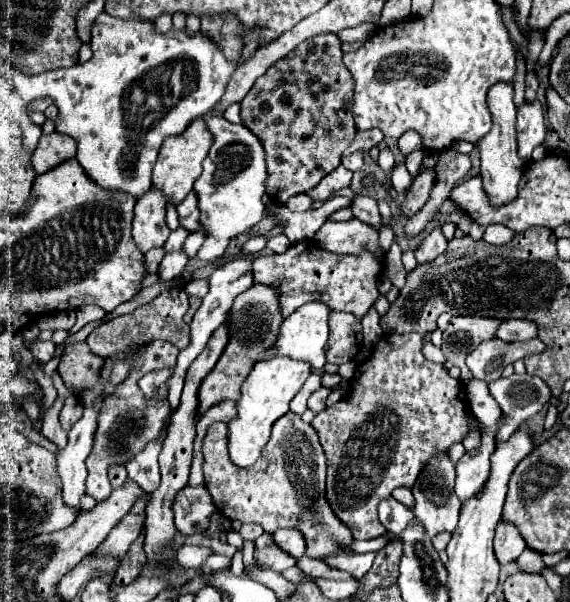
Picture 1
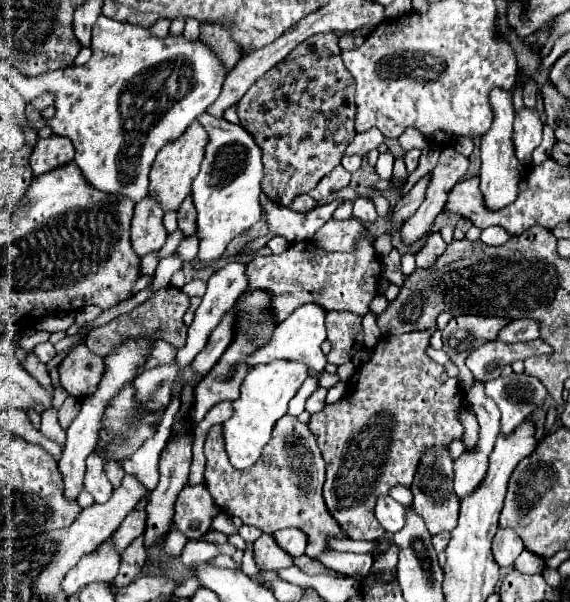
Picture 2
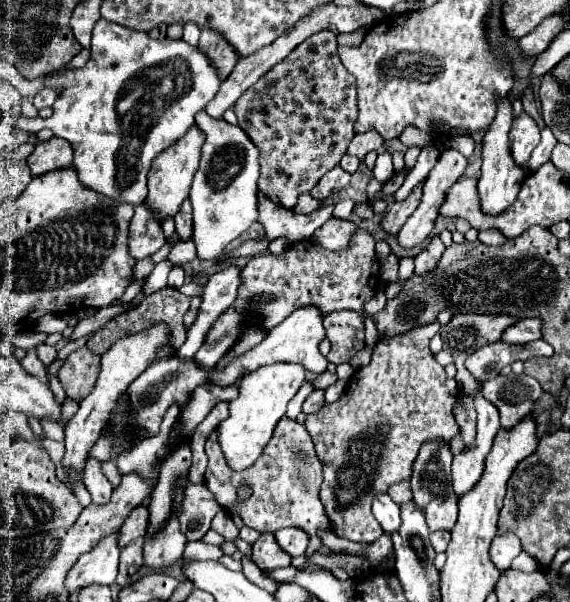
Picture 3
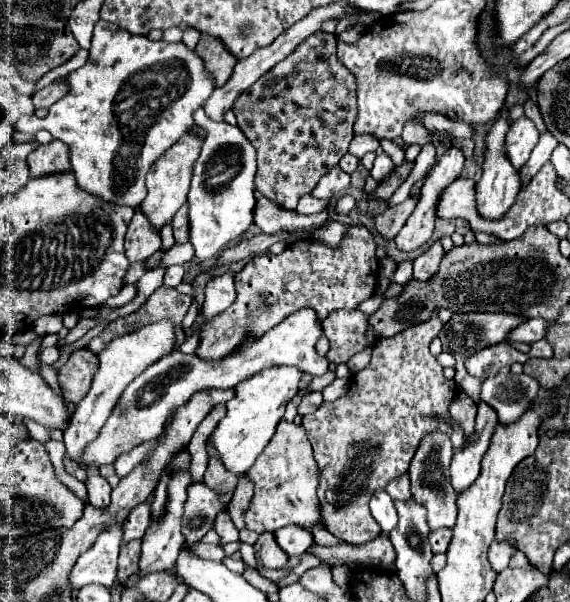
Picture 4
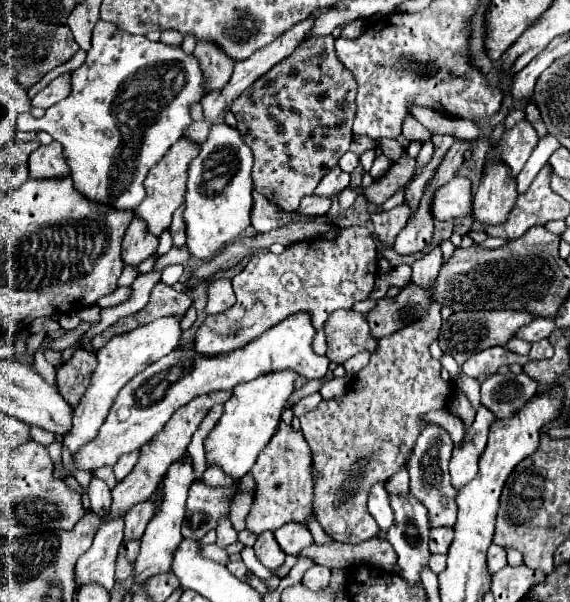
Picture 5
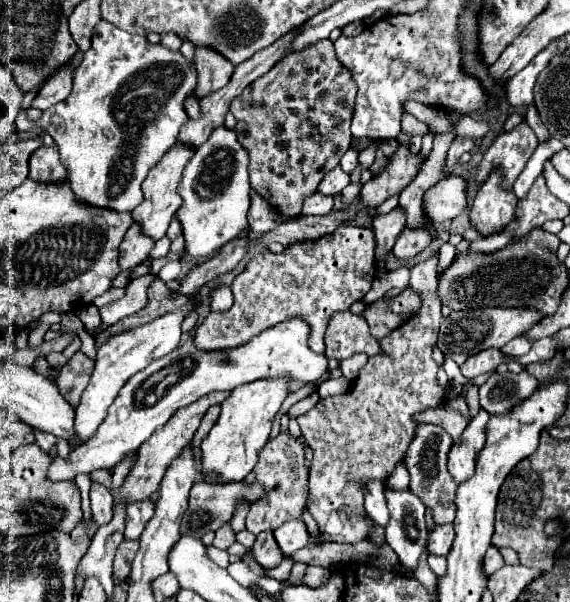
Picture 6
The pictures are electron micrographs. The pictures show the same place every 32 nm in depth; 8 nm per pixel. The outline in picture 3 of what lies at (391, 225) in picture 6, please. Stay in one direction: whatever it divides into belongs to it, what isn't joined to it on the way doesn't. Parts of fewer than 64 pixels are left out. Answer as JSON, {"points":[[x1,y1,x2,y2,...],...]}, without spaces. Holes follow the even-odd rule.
{"points":[[424,180,414,186,414,190,410,192,410,196,406,200,394,202,388,208,388,212,386,212,384,220,382,220,382,226,384,226,384,230,388,234,396,234,404,226,404,222,408,220,408,216,412,216,412,212,418,208,418,204,422,200,422,188,424,188]]}

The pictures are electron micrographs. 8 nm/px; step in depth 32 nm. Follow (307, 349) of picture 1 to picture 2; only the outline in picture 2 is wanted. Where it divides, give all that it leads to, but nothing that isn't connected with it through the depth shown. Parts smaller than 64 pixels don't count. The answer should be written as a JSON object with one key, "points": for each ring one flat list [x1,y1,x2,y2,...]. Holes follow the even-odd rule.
{"points":[[304,304,300,306,296,312,292,312,284,322,278,324,272,340,260,348,258,352,252,354,252,358,248,358,248,366,256,366,256,364,266,364,270,360,276,358,286,358,286,360,296,360,296,362,304,362,308,364,308,368,312,372,322,372,326,366,326,356,322,352,322,344,326,342,326,310,320,304]]}

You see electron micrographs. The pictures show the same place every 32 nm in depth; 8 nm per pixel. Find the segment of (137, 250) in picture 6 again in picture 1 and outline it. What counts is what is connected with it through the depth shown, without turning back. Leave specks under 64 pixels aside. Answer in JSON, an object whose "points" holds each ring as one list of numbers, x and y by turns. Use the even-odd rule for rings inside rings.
{"points":[[150,188,134,208,132,236,142,252,150,248,164,246,170,236,170,228,166,226,166,198,160,188]]}

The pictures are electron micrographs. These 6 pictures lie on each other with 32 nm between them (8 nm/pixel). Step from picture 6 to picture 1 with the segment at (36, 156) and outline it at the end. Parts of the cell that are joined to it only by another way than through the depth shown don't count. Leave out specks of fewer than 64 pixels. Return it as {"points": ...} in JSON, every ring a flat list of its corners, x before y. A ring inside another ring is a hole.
{"points":[[52,132,40,138,38,148,32,154,32,166,38,174,44,174,72,156,76,156,76,140,72,140,68,134]]}

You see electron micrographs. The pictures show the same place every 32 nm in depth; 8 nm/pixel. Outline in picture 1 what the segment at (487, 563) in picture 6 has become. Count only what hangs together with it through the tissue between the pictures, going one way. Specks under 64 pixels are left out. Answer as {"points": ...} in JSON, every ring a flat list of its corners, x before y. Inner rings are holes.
{"points":[[498,522,496,526,496,538,494,538,494,552,496,558,500,560,500,564,508,564,512,560,516,560,522,550,526,548,526,542,518,530,516,524,512,522]]}

